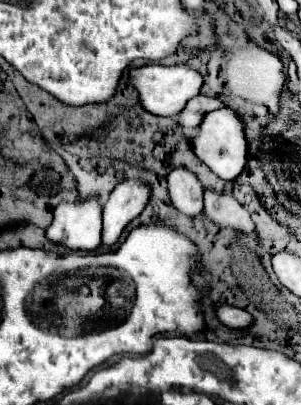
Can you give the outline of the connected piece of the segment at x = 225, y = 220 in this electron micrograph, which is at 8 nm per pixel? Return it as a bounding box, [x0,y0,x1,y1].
[205,188,255,232]

